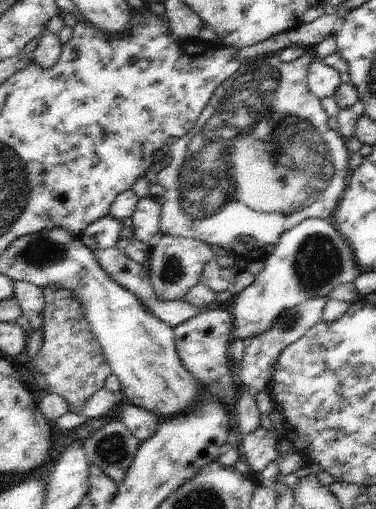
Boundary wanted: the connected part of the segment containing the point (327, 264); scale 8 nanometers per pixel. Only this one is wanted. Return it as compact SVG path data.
M310 217L288 231L270 255L256 284L233 302L235 340L242 338L246 344L250 344L257 336L272 330L287 310L296 308L305 300L328 296L340 284L354 282L359 270L349 248L345 238L327 219Z

